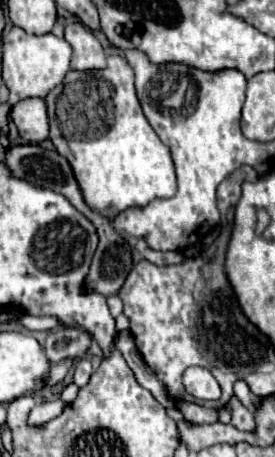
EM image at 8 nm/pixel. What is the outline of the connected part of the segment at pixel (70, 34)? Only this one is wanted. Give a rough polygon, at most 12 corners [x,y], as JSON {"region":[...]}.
{"region":[[68,23],[72,69],[106,67],[104,49],[88,27]]}

